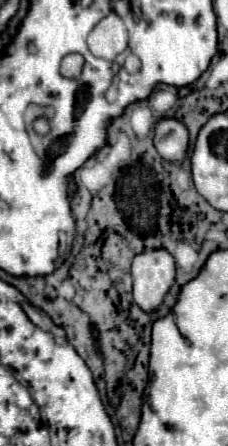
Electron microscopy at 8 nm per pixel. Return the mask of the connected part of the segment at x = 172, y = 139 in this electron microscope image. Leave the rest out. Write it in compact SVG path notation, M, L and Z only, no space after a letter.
M161 118L155 124L153 144L157 152L165 160L183 160L187 146L189 146L189 132L187 128L175 118Z

